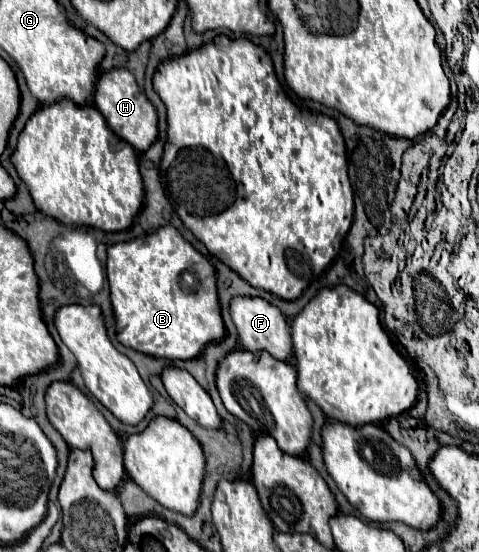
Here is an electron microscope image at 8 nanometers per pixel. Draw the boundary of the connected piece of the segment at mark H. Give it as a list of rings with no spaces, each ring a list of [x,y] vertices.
[[[112,69],[100,75],[96,83],[96,93],[94,93],[94,103],[98,111],[104,115],[108,121],[108,127],[124,141],[128,141],[136,151],[148,149],[156,137],[158,137],[158,113],[156,107],[148,101],[144,91],[138,87],[136,79],[128,69]]]

